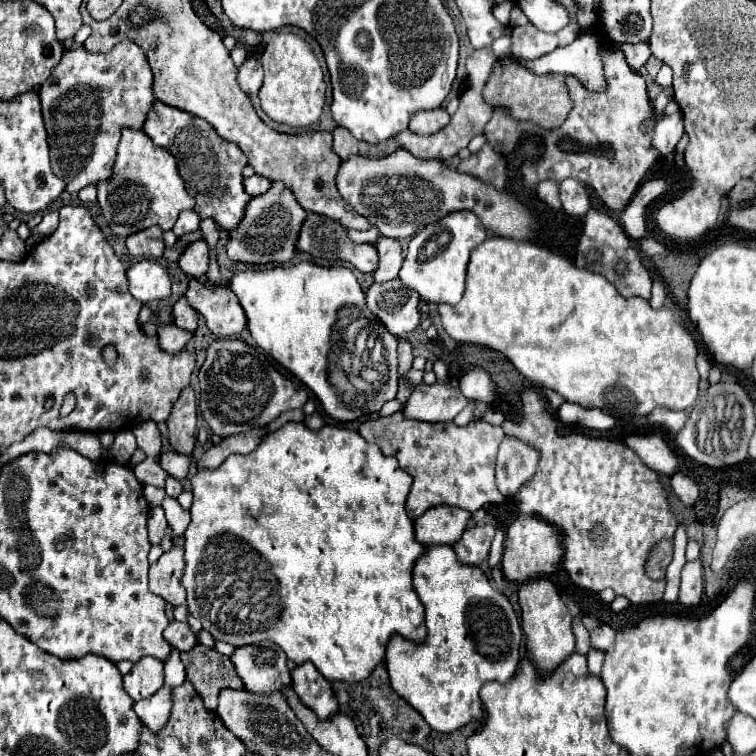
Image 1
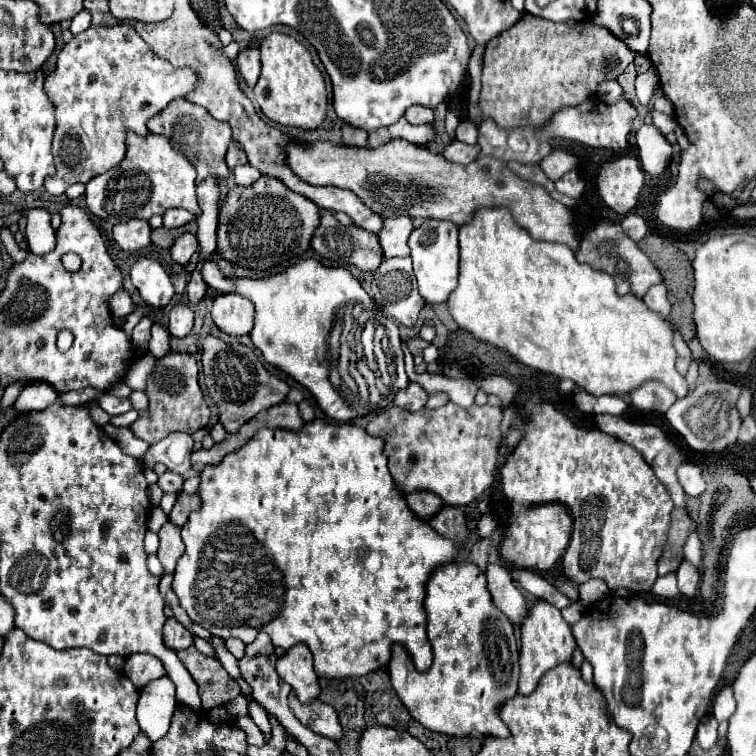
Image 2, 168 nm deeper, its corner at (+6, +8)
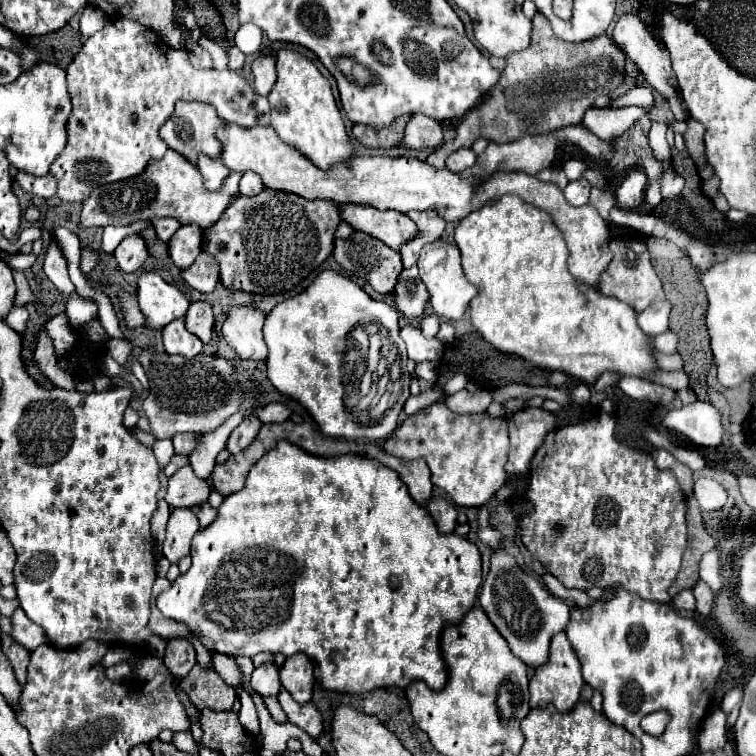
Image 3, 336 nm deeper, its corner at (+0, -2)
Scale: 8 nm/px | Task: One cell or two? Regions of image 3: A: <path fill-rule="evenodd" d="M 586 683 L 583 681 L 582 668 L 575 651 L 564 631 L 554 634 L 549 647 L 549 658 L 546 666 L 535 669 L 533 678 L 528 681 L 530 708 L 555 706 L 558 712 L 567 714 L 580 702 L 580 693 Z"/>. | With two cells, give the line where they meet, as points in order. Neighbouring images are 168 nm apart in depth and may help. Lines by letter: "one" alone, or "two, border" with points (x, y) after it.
A: one

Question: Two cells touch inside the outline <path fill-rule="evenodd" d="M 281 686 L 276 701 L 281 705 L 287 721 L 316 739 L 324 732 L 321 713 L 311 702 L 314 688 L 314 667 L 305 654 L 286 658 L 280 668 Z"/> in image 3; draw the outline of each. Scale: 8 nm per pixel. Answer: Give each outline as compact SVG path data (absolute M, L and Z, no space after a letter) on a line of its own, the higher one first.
M297 653L286 658L280 668L281 684L293 700L306 704L311 701L314 688L314 667L305 654Z
M282 685L276 695L276 701L281 705L282 712L287 715L287 721L304 730L311 738L316 739L324 732L321 713L313 702L297 703Z

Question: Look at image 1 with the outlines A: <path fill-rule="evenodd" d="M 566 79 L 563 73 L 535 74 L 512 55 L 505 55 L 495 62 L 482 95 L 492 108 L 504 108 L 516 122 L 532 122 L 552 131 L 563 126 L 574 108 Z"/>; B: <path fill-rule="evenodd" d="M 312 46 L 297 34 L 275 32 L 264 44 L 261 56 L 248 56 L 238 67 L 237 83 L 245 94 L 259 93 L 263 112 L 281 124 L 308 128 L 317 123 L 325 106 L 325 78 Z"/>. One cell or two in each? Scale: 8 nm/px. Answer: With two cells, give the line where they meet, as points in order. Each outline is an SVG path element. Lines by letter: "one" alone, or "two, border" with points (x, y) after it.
A: one
B: two, border (258, 57), (263, 71), (262, 83), (258, 92)

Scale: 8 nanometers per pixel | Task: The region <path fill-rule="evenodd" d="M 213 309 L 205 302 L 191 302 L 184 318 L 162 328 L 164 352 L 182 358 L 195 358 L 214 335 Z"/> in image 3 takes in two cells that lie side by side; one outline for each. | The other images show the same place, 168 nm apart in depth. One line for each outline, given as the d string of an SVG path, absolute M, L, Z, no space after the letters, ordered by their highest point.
M191 302L184 320L187 330L199 338L203 344L211 342L214 335L214 313L208 303Z
M184 318L175 319L174 322L162 328L164 352L182 358L195 358L202 352L203 342L191 334L185 326Z

